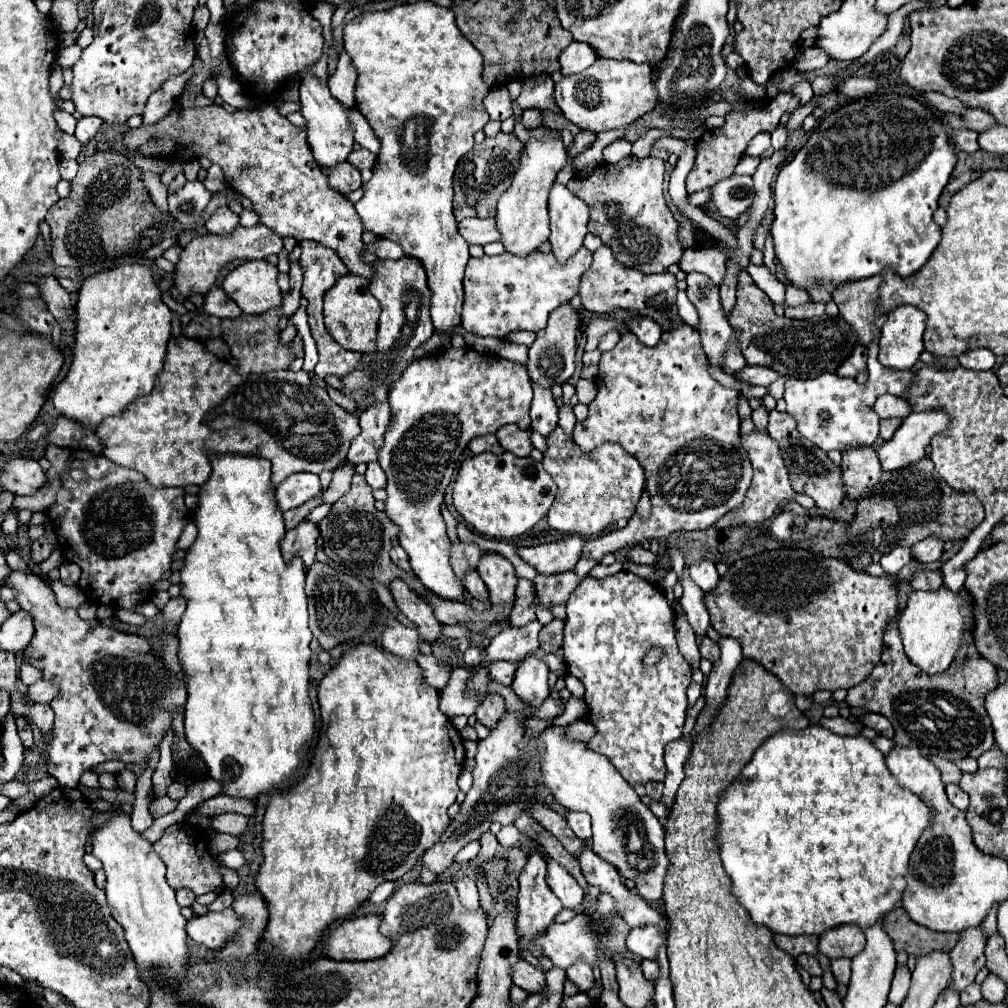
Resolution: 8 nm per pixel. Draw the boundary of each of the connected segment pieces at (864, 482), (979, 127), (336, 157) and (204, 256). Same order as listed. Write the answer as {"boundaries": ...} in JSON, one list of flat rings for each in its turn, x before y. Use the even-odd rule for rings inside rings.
{"boundaries":[[[872,446,850,448,842,452,842,478,846,484,846,492,852,498,860,498,872,484,880,480,880,462,876,450]],[[968,110,962,120,966,122,966,126,970,130,976,130,976,132,984,132,992,126,998,126,996,124,996,118,990,114,990,112,984,112,984,110]],[[304,76,300,82,300,102,302,102,300,114,306,120,308,144,310,144,310,150,314,154,316,162,322,168,330,168,330,166,346,160,354,146,354,128,348,120,348,108,330,94,330,90,324,82,320,82,318,78,312,78,312,76]],[[258,224,258,226,238,226,234,228,234,232,230,232,228,236,216,236,216,234,206,234,206,236,196,236,192,238,186,248,182,250,182,256,174,268,174,280,176,280,176,288,180,290,180,294,190,296,190,294,206,294,214,282,216,276,220,274,220,270,232,262,232,260,264,260,272,254,280,254,282,252,282,238,276,236,276,232,272,232,270,228]]]}

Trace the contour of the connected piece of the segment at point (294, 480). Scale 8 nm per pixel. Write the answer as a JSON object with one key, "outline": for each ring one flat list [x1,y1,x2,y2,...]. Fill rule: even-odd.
{"outline":[[292,474,288,480,280,482,280,488,276,488,276,498,280,504,280,510,292,510,296,506,302,506,306,500,316,496,320,492,320,478,316,474]]}

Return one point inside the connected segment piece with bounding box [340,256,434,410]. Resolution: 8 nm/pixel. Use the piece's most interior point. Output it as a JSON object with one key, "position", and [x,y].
{"position":[400,286]}

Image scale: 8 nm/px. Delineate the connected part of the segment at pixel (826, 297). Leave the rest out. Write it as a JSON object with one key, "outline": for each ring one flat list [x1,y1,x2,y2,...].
{"outline":[[816,284,816,288,808,288,808,294,814,302,830,302,832,300,832,290,822,290,820,284]]}

